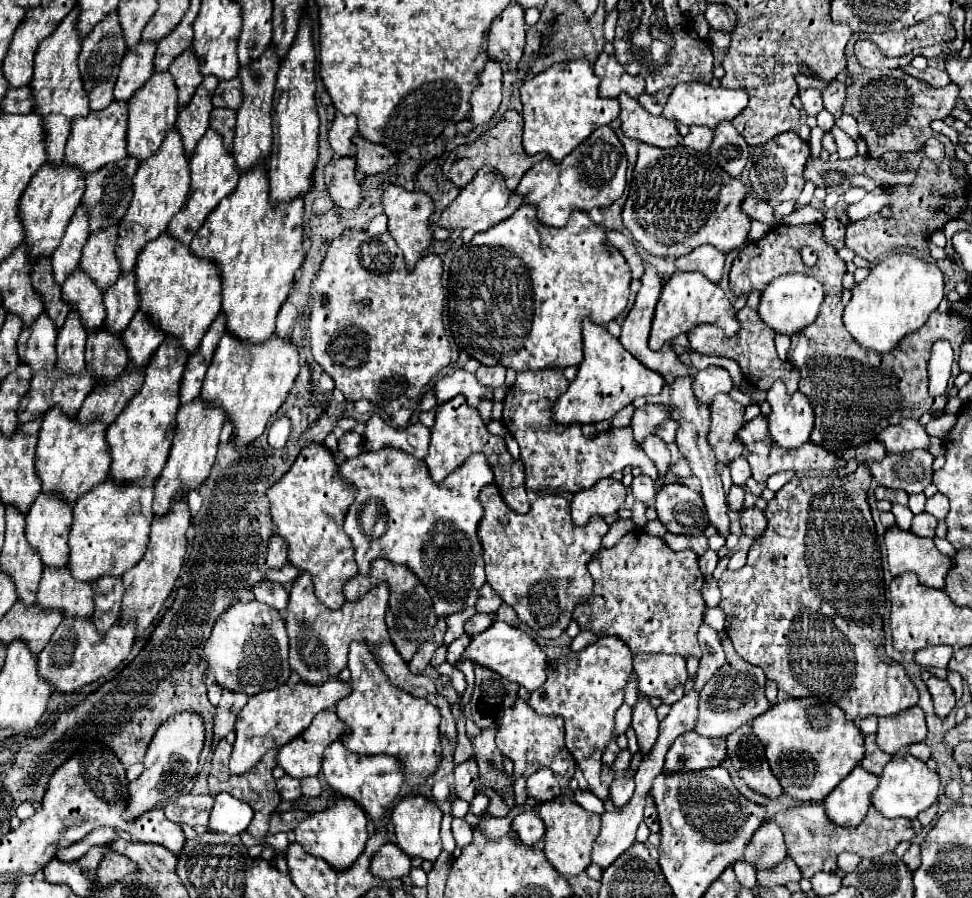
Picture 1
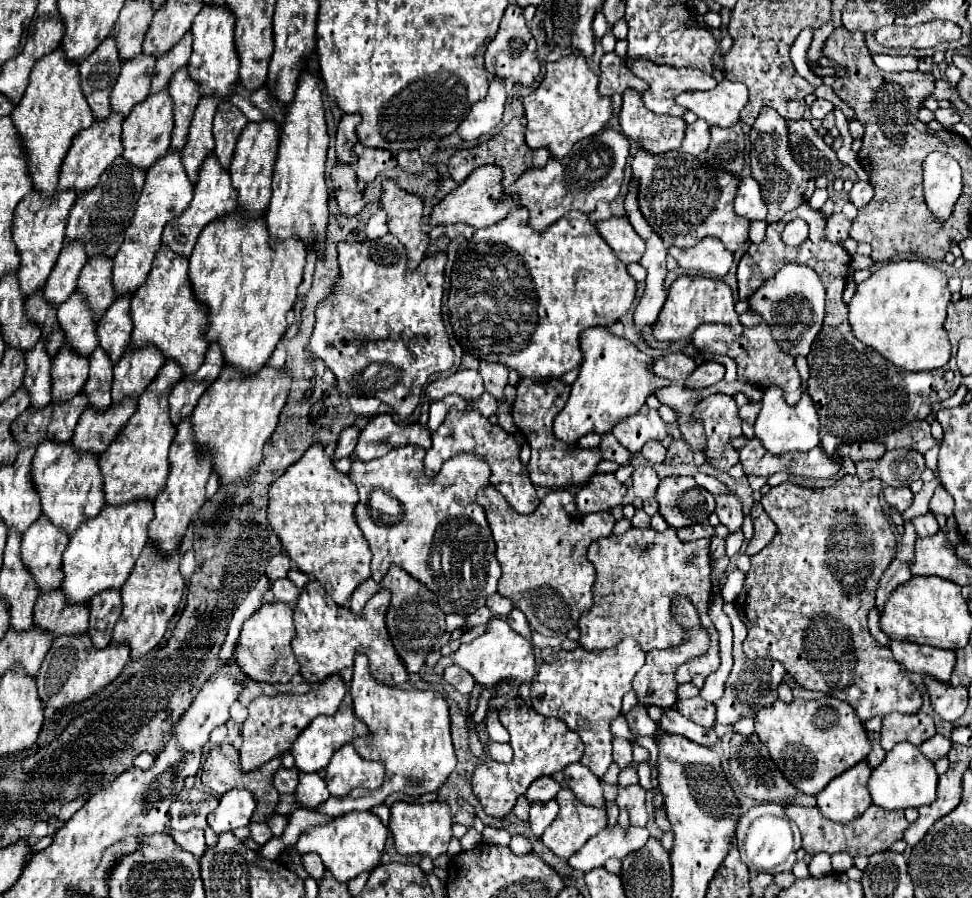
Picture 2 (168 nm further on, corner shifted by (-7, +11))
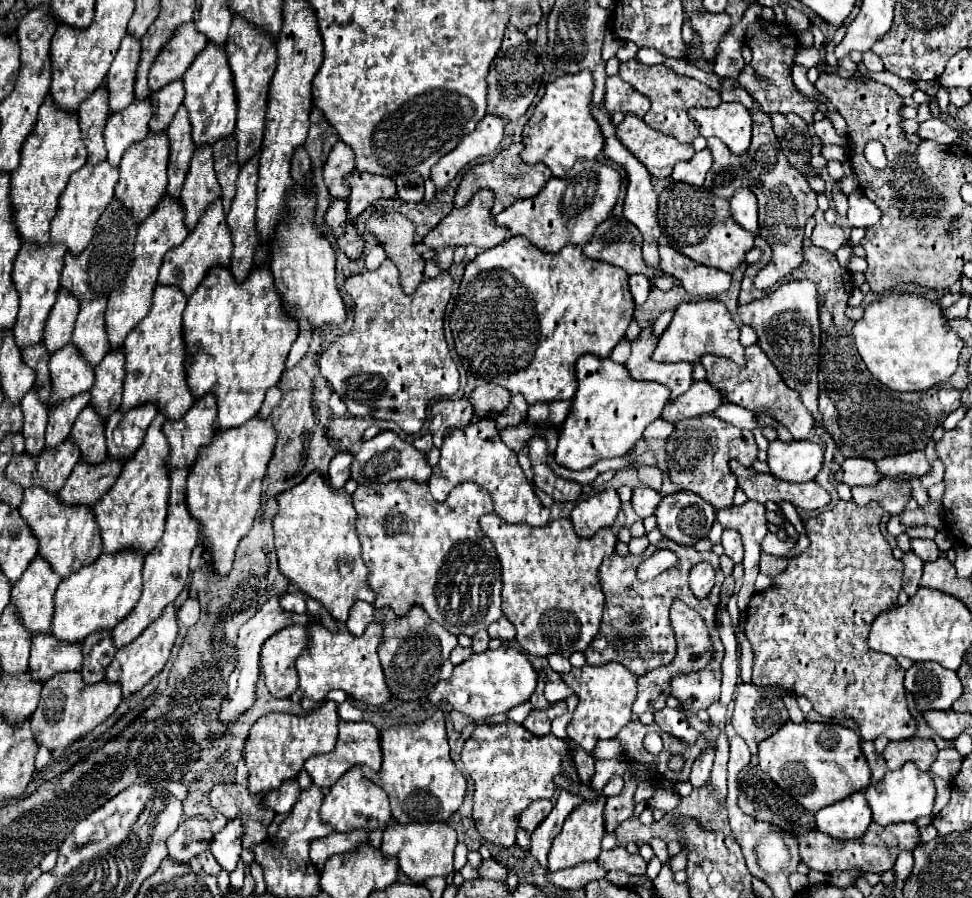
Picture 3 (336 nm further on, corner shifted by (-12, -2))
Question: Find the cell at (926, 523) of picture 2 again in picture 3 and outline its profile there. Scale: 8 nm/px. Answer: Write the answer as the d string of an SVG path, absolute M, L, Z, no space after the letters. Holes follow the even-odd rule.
M914 538L912 540L912 550L926 562L926 560L936 560L940 556L940 550L934 540L930 538Z

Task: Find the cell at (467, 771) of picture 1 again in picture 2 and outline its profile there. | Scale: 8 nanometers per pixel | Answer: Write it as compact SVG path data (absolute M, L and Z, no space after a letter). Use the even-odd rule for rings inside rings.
M493 619L489 623L489 629L473 639L469 645L461 645L455 653L453 653L453 665L465 669L475 683L483 685L483 693L479 695L479 705L477 711L473 713L473 721L479 725L485 719L487 713L487 703L495 697L495 687L501 681L509 681L509 679L517 679L521 683L529 683L535 675L535 655L533 655L533 645L531 641L523 639L521 635L517 635L509 623L505 619Z

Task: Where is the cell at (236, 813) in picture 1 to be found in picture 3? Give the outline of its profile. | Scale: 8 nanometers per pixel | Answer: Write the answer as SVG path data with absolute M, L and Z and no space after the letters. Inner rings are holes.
M232 818L232 822L226 822L226 826L214 836L210 844L214 858L228 872L236 868L236 862L240 858L242 834L244 834L244 822L240 822L240 818Z

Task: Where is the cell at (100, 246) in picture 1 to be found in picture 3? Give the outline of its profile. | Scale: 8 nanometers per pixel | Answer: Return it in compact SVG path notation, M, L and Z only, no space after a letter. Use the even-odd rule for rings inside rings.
M96 298L96 302L88 302L88 306L80 306L80 314L74 326L72 342L80 348L90 366L96 366L104 354L110 350L108 332L104 326L104 310L108 300Z

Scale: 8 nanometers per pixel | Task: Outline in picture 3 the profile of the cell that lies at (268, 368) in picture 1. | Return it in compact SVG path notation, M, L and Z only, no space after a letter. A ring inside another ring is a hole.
M250 418L244 426L216 430L212 442L200 450L192 472L188 474L186 502L190 514L200 522L200 544L210 546L212 564L218 574L228 574L234 550L242 536L252 528L262 498L262 480L276 446L276 428L272 418Z

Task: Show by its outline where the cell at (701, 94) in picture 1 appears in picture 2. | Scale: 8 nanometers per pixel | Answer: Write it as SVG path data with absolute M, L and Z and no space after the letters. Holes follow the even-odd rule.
M723 79L711 91L685 91L675 101L709 125L731 127L739 121L739 113L747 103L747 87Z

